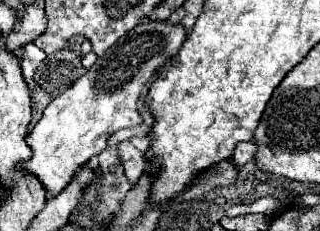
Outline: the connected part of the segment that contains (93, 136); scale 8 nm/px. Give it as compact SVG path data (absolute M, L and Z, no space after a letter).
M149 19L139 23L113 47L109 47L83 77L79 77L65 93L55 97L45 107L41 119L25 139L31 147L31 157L29 161L17 163L17 167L39 179L51 197L61 193L71 183L77 169L105 149L109 135L141 123L137 99L143 85L157 67L177 55L185 37L187 33L179 23Z

